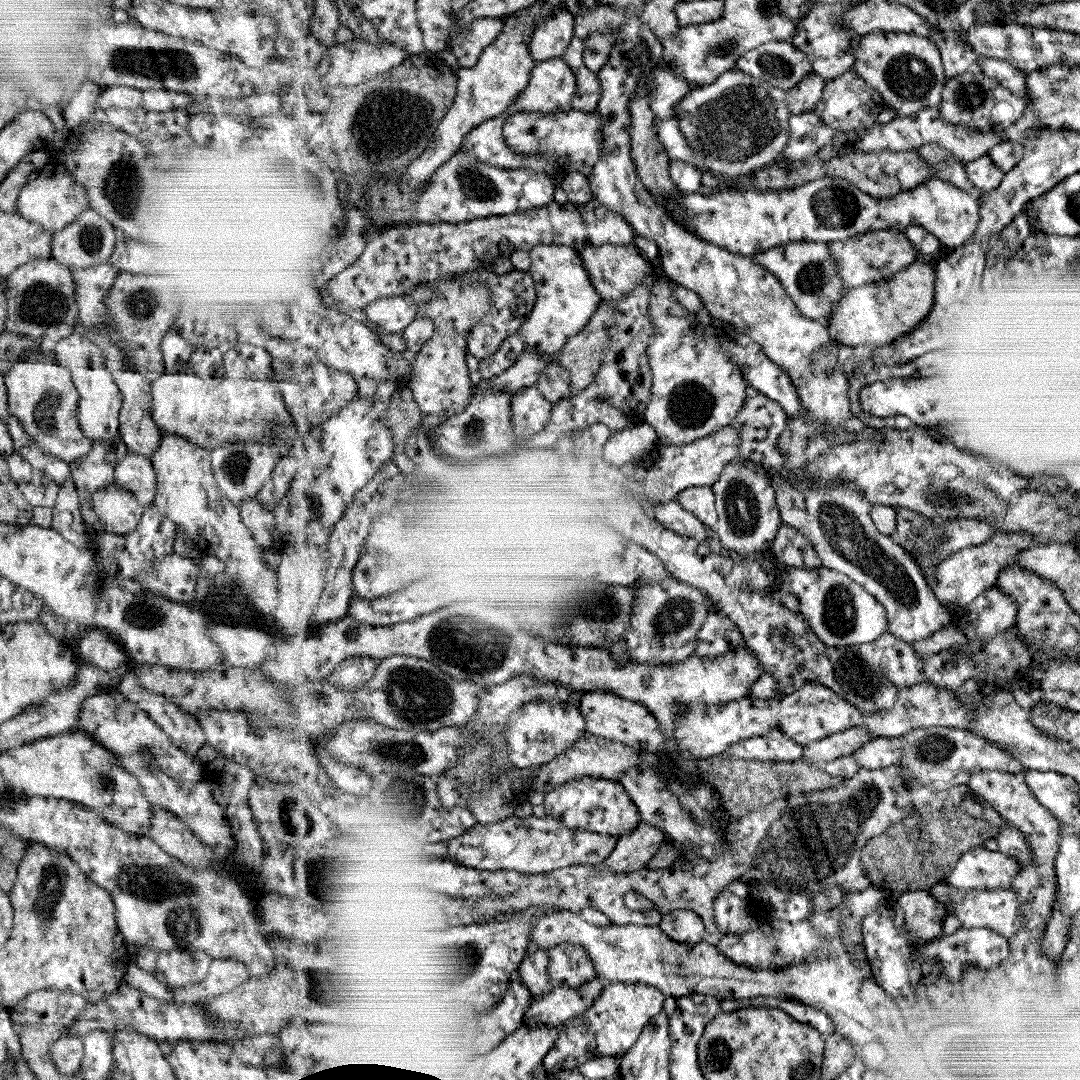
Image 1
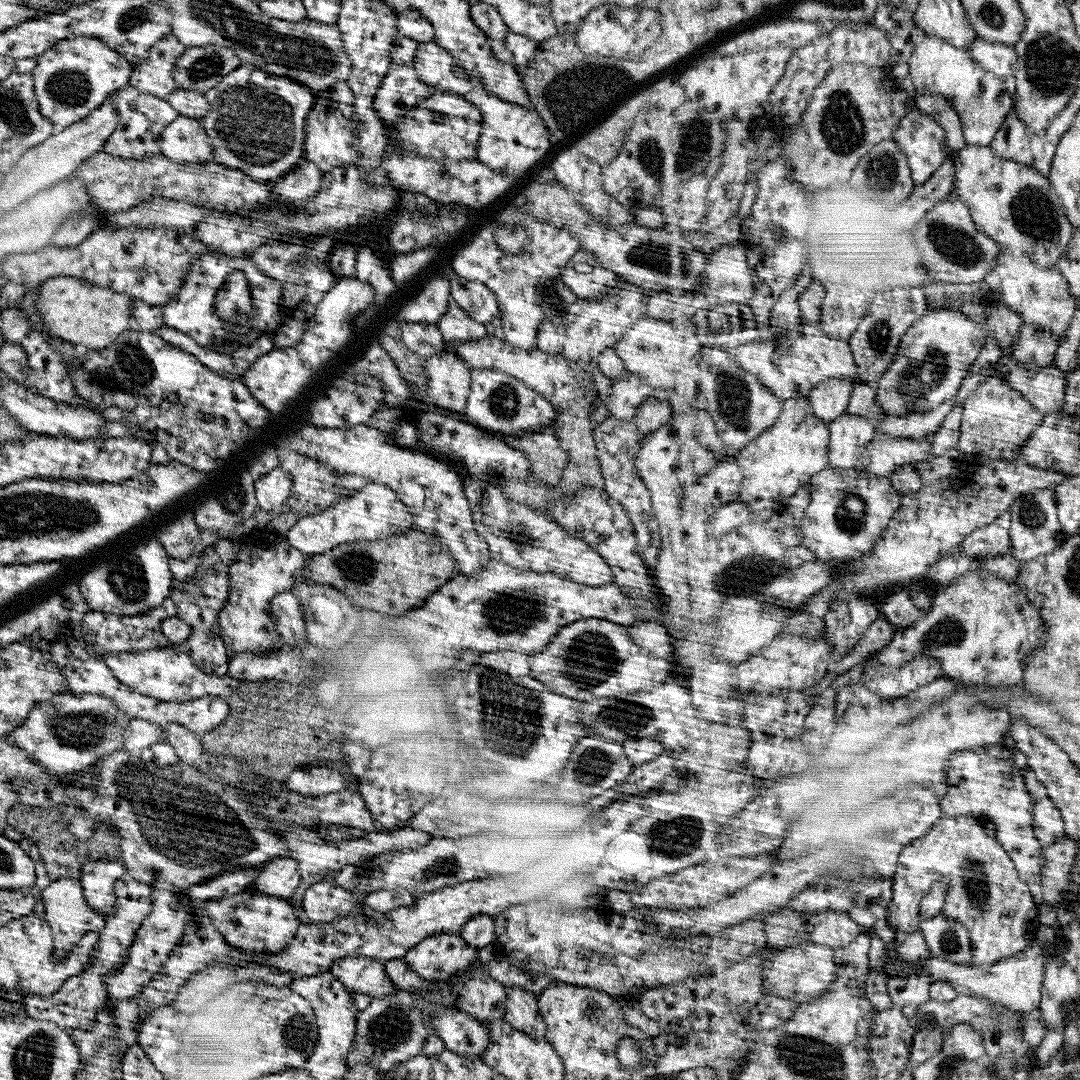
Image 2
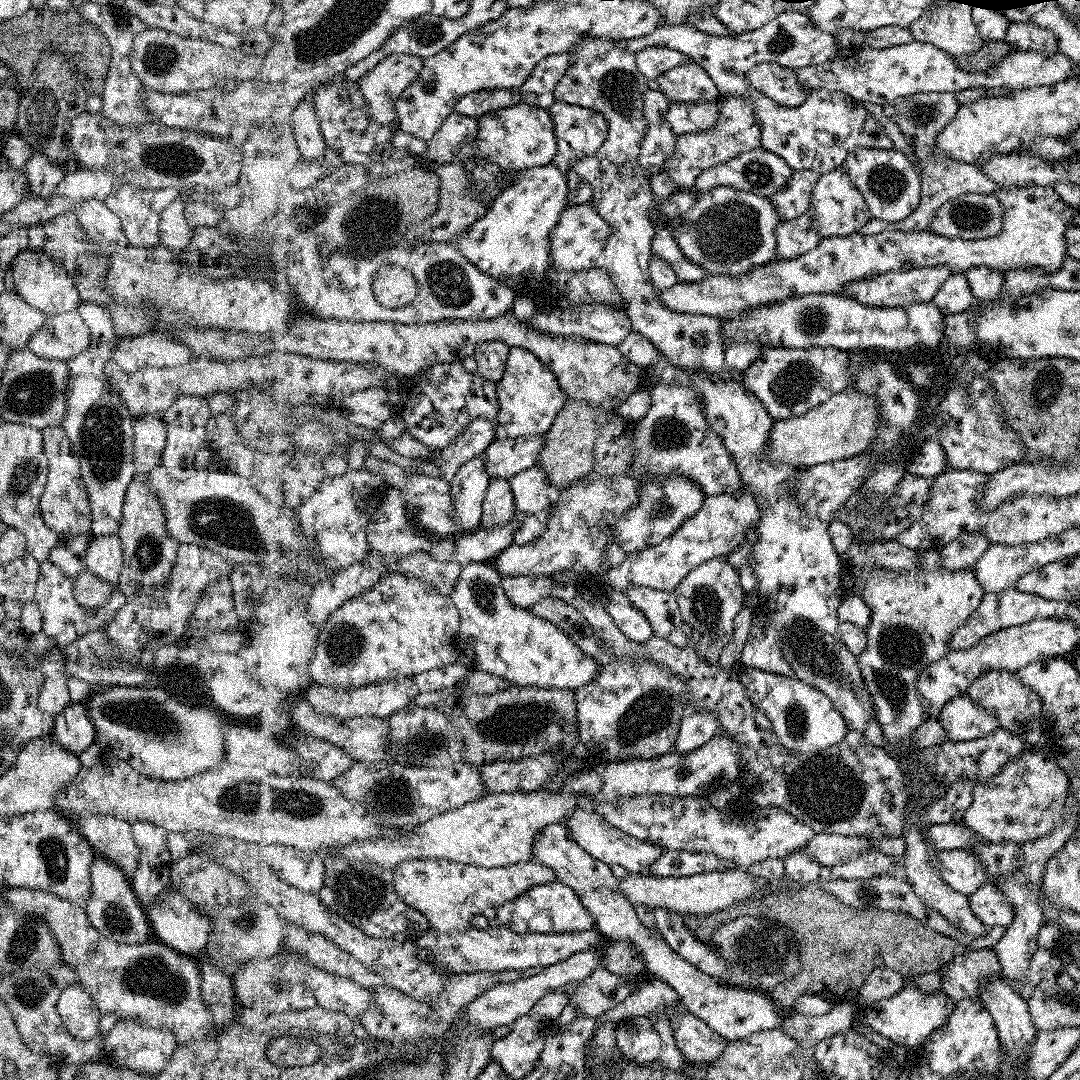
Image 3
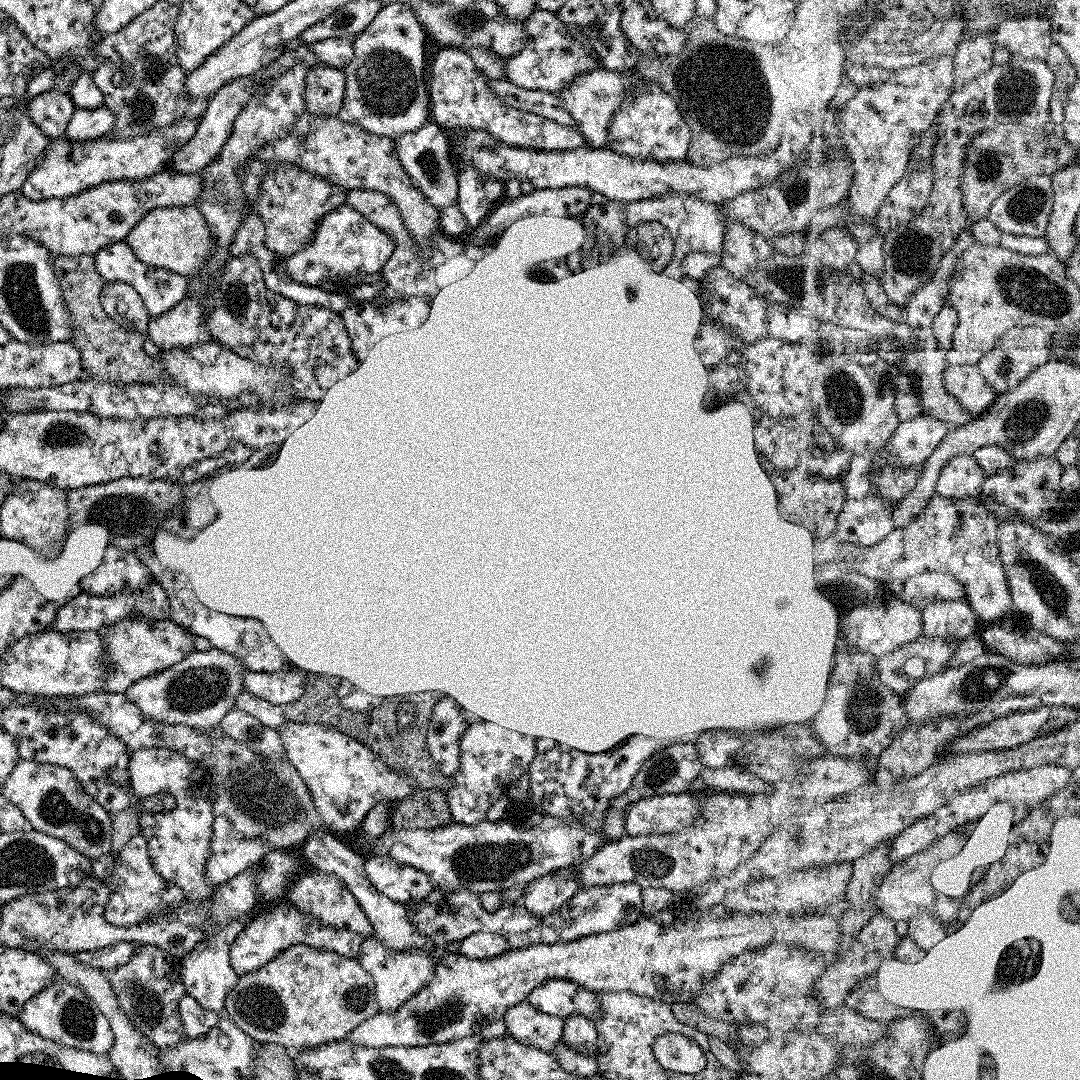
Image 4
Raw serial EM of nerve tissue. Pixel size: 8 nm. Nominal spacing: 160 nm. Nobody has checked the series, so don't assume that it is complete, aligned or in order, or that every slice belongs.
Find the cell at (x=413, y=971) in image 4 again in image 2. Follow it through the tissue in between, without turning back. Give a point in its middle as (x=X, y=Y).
(x=331, y=1002)

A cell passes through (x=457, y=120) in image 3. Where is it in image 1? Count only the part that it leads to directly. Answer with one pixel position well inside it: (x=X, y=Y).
(x=469, y=47)

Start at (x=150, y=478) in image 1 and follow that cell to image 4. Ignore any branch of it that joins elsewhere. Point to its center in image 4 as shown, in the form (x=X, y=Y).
(x=965, y=477)

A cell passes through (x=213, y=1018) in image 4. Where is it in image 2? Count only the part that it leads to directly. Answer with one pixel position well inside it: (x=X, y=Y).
(x=137, y=1070)

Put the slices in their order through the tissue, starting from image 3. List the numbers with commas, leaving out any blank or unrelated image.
3, 1, 2, 4

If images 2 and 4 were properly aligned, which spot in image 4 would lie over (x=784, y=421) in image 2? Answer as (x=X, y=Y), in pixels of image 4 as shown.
(x=901, y=443)

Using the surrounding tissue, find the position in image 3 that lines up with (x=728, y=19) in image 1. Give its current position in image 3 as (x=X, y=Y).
(x=715, y=129)

